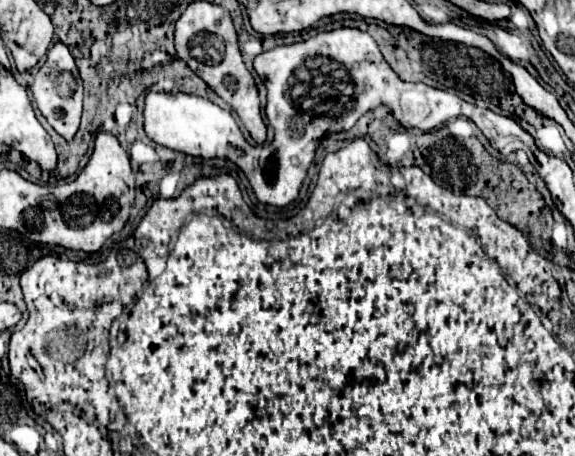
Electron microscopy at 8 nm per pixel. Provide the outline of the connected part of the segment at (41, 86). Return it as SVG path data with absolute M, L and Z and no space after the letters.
M65 44L51 46L51 50L47 54L47 62L39 68L39 72L31 84L31 92L37 102L37 108L47 118L47 122L53 126L53 130L57 134L61 134L65 140L73 140L83 112L83 84L81 84L75 60L69 54Z

